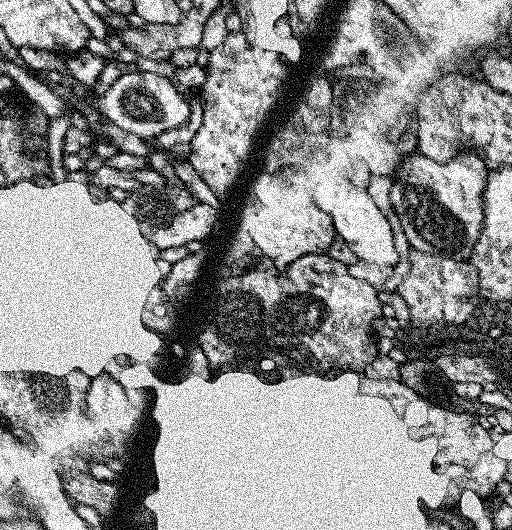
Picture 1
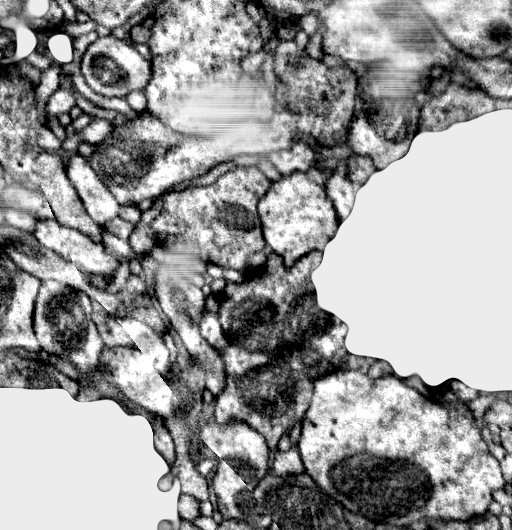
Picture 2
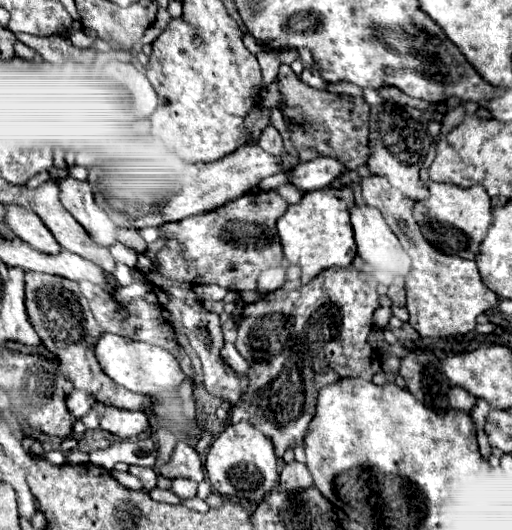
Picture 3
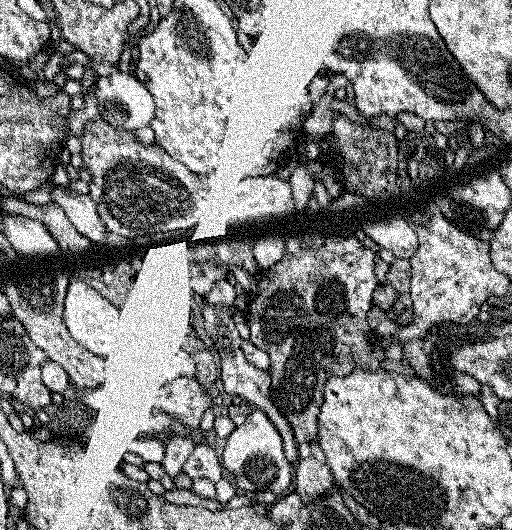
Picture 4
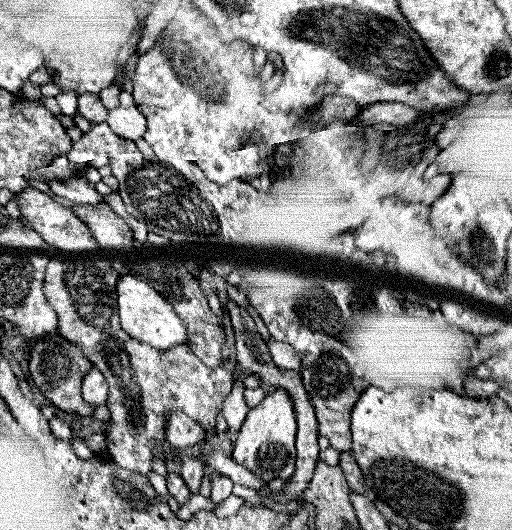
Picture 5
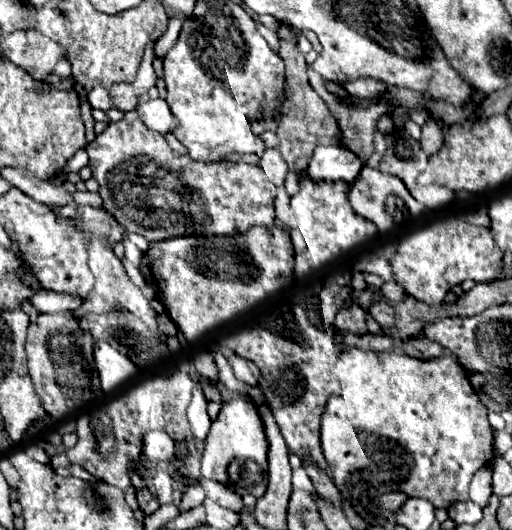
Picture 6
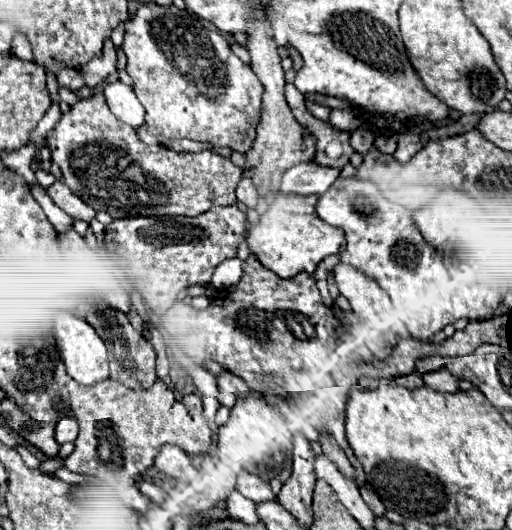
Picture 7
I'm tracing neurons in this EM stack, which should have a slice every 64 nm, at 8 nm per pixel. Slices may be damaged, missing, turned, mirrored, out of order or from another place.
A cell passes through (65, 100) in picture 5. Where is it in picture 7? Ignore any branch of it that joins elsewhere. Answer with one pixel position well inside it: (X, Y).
(71, 79)

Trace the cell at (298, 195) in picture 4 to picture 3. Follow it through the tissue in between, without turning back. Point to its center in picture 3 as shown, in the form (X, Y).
(272, 141)

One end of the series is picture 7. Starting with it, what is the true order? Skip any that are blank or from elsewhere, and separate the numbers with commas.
7, 6, 5, 4, 3, 2, 1

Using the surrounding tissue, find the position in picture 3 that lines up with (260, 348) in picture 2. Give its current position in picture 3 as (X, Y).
(272, 363)

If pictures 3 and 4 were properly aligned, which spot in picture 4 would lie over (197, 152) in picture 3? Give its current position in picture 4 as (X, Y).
(201, 164)

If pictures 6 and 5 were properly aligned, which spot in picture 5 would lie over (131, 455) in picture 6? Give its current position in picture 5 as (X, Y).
(162, 446)

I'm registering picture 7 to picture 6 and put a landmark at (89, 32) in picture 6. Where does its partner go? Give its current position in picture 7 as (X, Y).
(53, 9)

